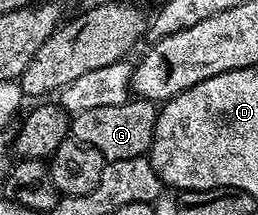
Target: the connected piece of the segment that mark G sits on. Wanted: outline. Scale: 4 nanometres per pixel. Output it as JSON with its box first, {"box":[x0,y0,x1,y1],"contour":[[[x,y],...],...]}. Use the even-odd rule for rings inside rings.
{"box":[70,98,159,161],"contour":[[[129,98],[123,106],[97,106],[94,110],[81,110],[70,117],[70,139],[89,146],[103,155],[104,161],[124,160],[147,156],[155,137],[155,124],[159,112],[152,101]]]}

